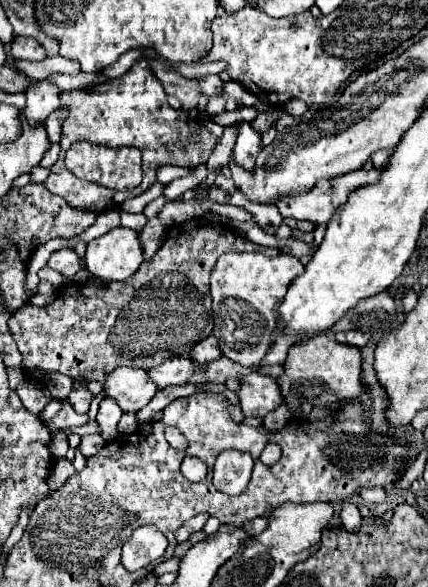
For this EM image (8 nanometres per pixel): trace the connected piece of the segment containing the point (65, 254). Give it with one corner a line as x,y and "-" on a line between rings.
60,249
60,251
52,253
52,257
48,259
48,267
62,273
66,279
72,279
82,269
80,257
72,249

